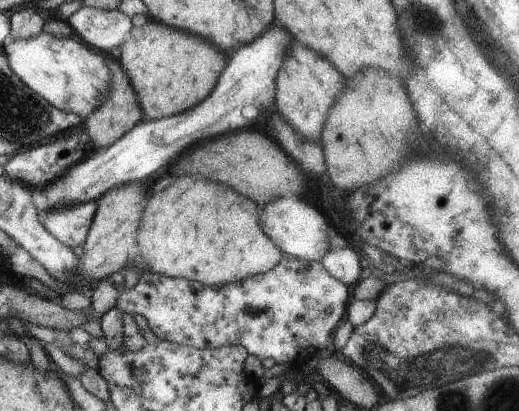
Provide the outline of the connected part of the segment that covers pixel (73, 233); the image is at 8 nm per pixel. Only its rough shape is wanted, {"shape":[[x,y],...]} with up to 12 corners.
{"shape":[[98,202],[43,211],[40,224],[74,249],[87,239]]}

